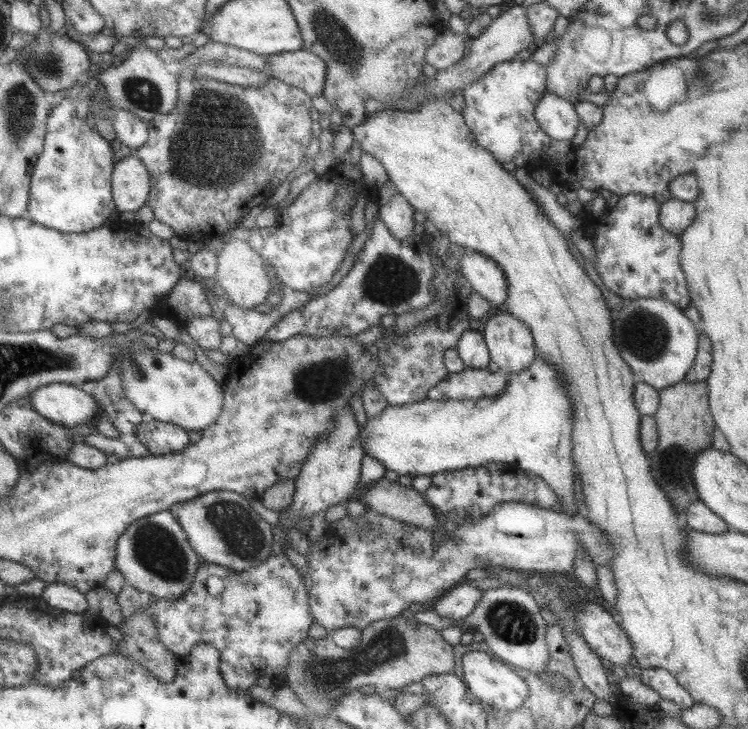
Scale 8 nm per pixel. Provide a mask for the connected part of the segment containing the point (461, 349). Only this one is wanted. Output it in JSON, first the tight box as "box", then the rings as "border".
{"box":[455,330,491,369],"border":[[[465,330],[455,349],[459,352],[460,358],[467,367],[486,369],[490,364],[491,356],[485,338],[477,330]]]}

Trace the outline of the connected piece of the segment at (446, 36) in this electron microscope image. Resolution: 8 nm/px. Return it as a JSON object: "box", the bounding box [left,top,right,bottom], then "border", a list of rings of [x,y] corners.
{"box":[426,24,467,70],"border":[[[442,24],[437,40],[426,51],[426,62],[437,70],[448,70],[464,58],[464,42],[467,39],[454,34],[446,24]]]}

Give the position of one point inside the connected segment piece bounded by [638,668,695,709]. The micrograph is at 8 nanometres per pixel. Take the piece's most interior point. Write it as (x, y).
(658, 679)

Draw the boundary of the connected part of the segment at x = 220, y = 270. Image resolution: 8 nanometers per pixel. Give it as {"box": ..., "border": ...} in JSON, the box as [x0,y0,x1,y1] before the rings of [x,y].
{"box":[214,239,271,309],"border":[[[228,239],[224,241],[223,251],[217,258],[217,276],[214,283],[224,290],[224,297],[231,303],[245,309],[264,303],[268,293],[271,292],[271,283],[264,260],[252,249],[247,242],[240,239]]]}

